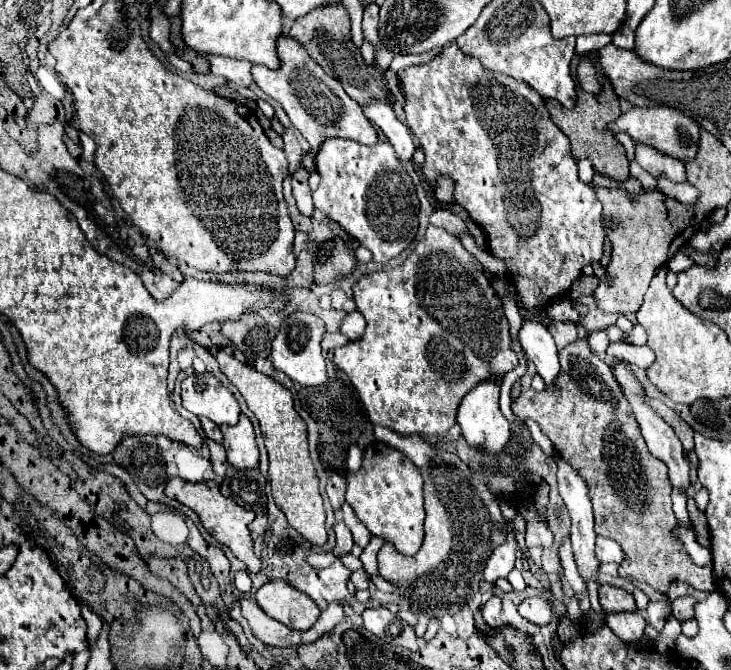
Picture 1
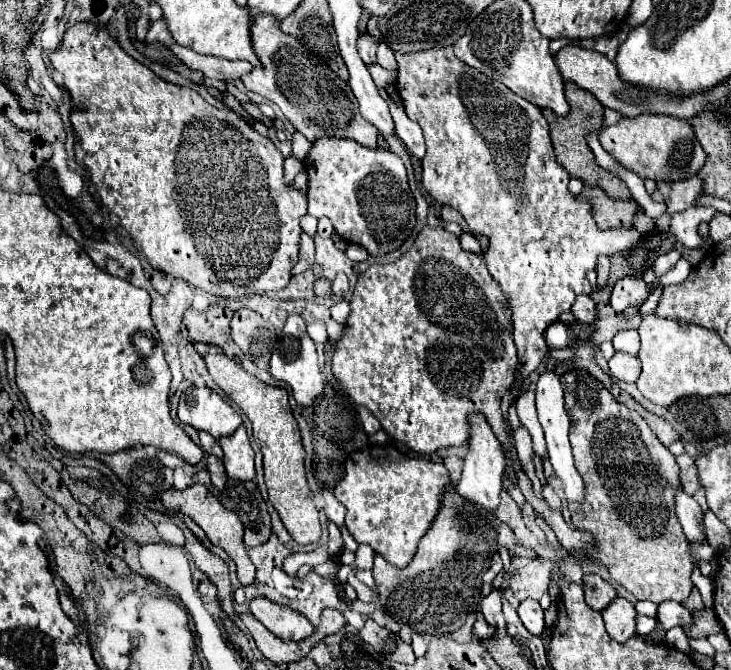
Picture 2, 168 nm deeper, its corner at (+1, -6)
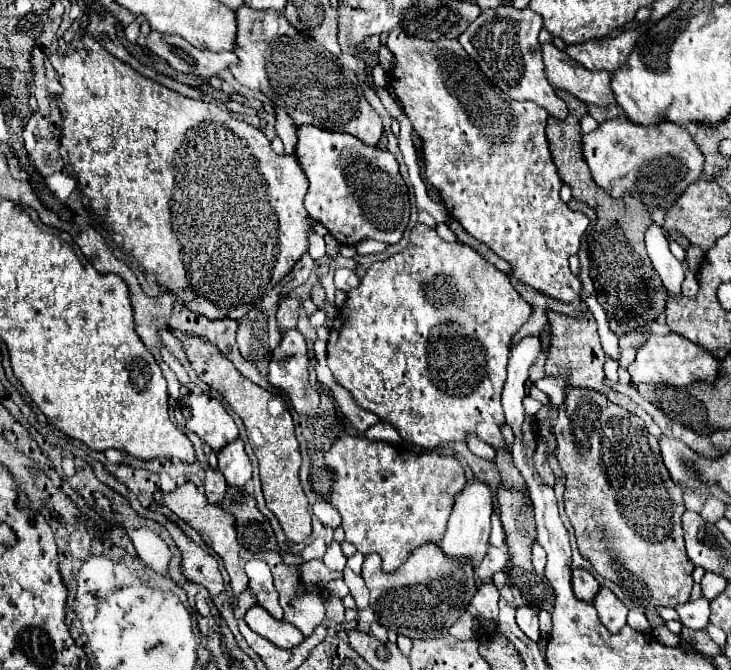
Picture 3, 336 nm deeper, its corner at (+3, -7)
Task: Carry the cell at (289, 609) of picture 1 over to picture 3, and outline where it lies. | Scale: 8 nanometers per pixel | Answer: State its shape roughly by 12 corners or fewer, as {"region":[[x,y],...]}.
{"region":[[251,606],[245,622],[279,648],[295,648],[305,636],[289,622]]}

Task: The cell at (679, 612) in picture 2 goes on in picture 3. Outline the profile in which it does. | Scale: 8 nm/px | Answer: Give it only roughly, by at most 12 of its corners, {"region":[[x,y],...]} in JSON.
{"region":[[709,600],[675,606],[681,624],[703,630],[709,624]]}

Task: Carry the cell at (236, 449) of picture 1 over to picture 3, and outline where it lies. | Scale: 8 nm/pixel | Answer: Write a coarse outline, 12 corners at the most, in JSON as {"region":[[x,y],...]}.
{"region":[[241,438],[217,452],[229,486],[251,480],[251,462]]}

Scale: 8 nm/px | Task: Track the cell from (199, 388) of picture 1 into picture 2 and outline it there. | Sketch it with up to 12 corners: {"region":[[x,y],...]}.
{"region":[[209,387],[181,393],[177,417],[215,439],[233,435],[241,417]]}

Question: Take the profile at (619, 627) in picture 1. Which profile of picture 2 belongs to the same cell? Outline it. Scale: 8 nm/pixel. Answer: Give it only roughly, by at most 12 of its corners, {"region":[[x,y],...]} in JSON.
{"region":[[613,599],[601,611],[617,643],[635,635],[637,611],[627,599]]}

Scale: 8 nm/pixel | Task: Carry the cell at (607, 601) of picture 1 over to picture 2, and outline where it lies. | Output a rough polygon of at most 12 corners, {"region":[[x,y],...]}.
{"region":[[597,573],[583,577],[585,603],[603,611],[615,589]]}

